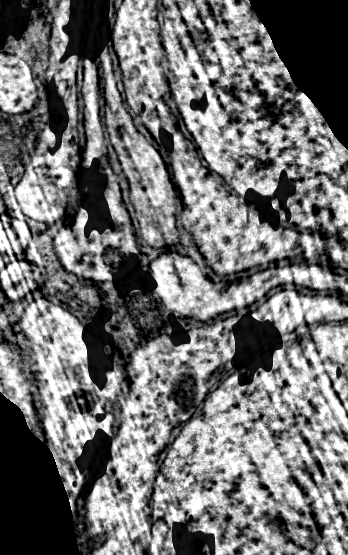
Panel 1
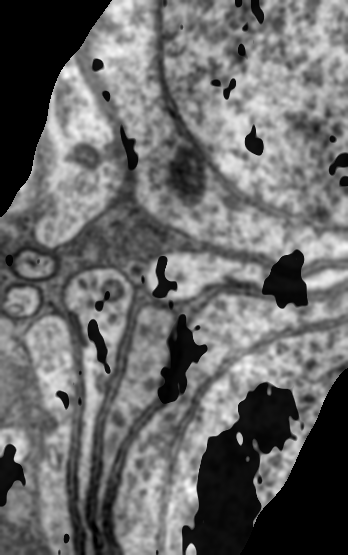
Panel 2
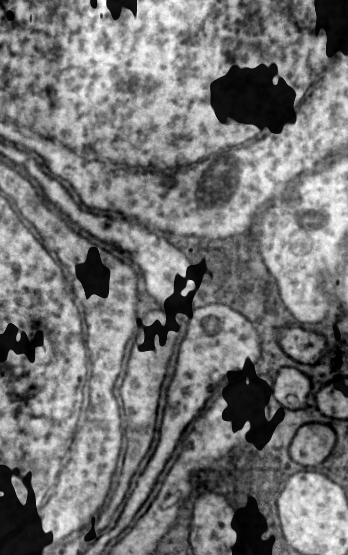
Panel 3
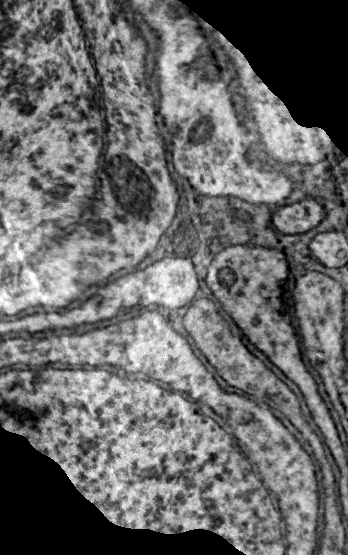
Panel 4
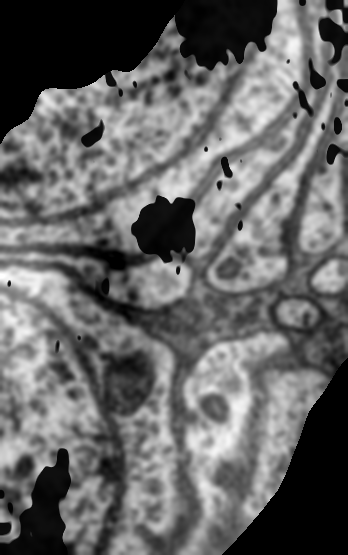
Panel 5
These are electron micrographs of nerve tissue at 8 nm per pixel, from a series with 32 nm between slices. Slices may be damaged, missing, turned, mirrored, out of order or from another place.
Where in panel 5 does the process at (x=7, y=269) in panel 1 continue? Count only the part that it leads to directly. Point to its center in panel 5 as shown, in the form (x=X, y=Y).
(x=301, y=314)

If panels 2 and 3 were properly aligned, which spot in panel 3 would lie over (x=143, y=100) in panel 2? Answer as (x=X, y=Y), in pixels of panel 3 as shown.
(x=298, y=140)

